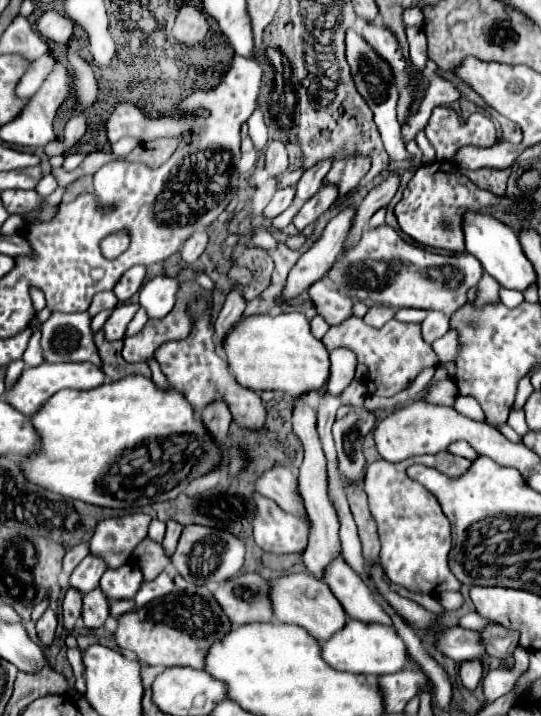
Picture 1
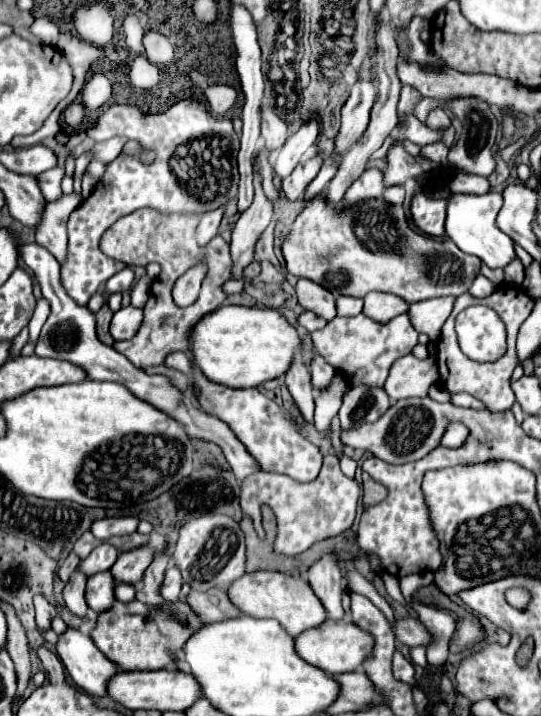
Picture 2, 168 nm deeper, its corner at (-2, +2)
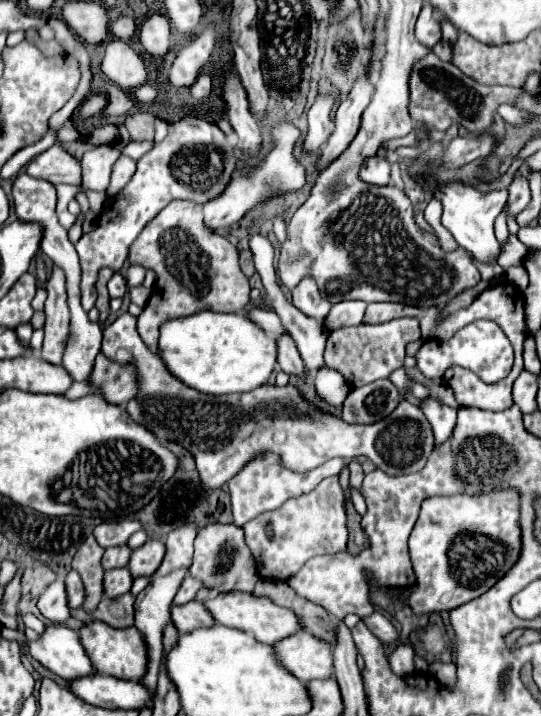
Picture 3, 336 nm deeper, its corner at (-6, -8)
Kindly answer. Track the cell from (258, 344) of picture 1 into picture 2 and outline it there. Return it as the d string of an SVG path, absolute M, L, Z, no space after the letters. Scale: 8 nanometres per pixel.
M222 306L222 308L218 308L216 312L212 312L208 318L202 318L202 322L196 324L196 330L192 332L192 338L190 338L190 354L192 354L192 358L194 358L194 364L204 372L204 376L210 378L212 382L220 382L220 384L226 384L226 386L232 386L232 388L256 388L256 386L260 386L260 384L264 384L264 382L268 382L268 380L284 378L286 372L288 372L290 366L292 366L292 360L294 360L296 356L300 356L300 352L302 352L302 338L298 336L296 328L290 326L290 322L286 320L286 316L280 314L280 312L274 310L274 308L260 308L260 306L252 306L252 308L246 308L246 306Z

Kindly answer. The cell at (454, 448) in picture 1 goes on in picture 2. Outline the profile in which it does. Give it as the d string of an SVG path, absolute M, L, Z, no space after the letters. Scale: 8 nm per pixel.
M454 422L446 430L446 434L442 438L442 446L446 446L446 448L460 448L466 442L466 438L468 438L468 428Z

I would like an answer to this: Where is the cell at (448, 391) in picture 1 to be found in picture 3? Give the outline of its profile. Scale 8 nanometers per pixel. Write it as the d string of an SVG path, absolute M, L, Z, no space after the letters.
M398 368L398 370L394 370L392 374L390 374L390 382L400 390L400 394L404 396L406 392L410 392L410 386L412 386L412 380L406 376L406 372L404 372L404 368Z

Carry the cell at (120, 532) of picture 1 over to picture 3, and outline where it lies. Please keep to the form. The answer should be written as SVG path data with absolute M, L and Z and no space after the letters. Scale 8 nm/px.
M122 520L122 522L104 522L94 528L94 536L100 542L102 548L110 546L122 546L128 542L128 538L140 530L138 520Z

